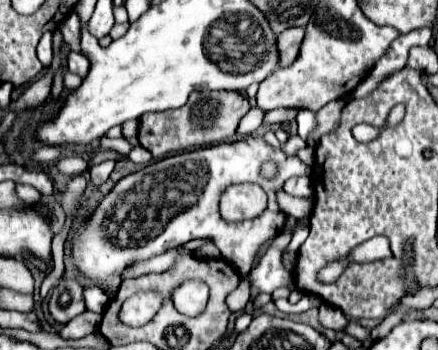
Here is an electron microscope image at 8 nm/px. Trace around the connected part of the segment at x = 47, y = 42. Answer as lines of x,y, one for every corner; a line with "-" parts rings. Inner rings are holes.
45,32
39,46
37,46
37,56
43,62
45,68
51,66
51,58
53,58
53,50
51,50
51,32

